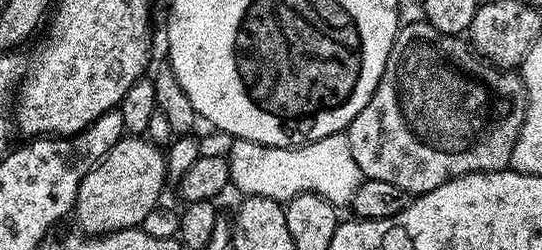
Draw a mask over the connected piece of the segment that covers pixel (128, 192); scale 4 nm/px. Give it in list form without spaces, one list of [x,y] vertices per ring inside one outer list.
[[[123,135],[122,139],[116,142],[116,146],[112,146],[108,155],[80,182],[80,190],[72,213],[73,219],[78,219],[77,227],[86,234],[105,234],[139,227],[144,222],[144,214],[159,207],[161,200],[158,199],[162,196],[162,187],[165,186],[166,180],[168,181],[168,173],[165,151],[141,135]]]

